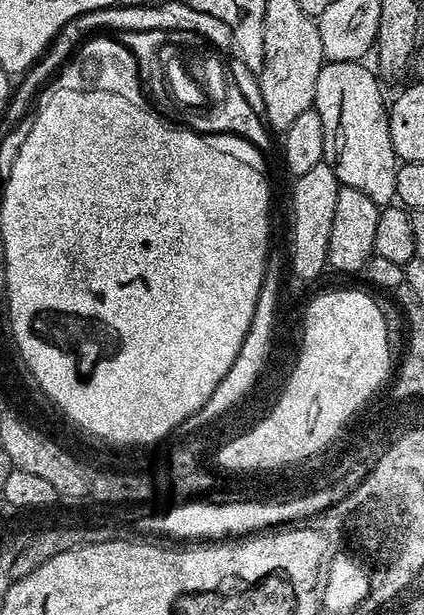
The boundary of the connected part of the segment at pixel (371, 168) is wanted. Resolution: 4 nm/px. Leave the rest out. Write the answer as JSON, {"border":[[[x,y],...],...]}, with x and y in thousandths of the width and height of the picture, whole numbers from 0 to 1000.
{"border":[[[769,99],[752,117],[752,130],[743,130],[741,174],[752,182],[752,195],[762,195],[762,241],[767,242],[764,268],[778,270],[790,280],[797,298],[818,306],[840,306],[875,319],[894,338],[906,338],[936,320],[932,312],[932,286],[941,259],[922,234],[917,213],[917,182],[913,159],[899,154],[901,135],[877,112],[870,114],[849,99],[781,101]]]}

